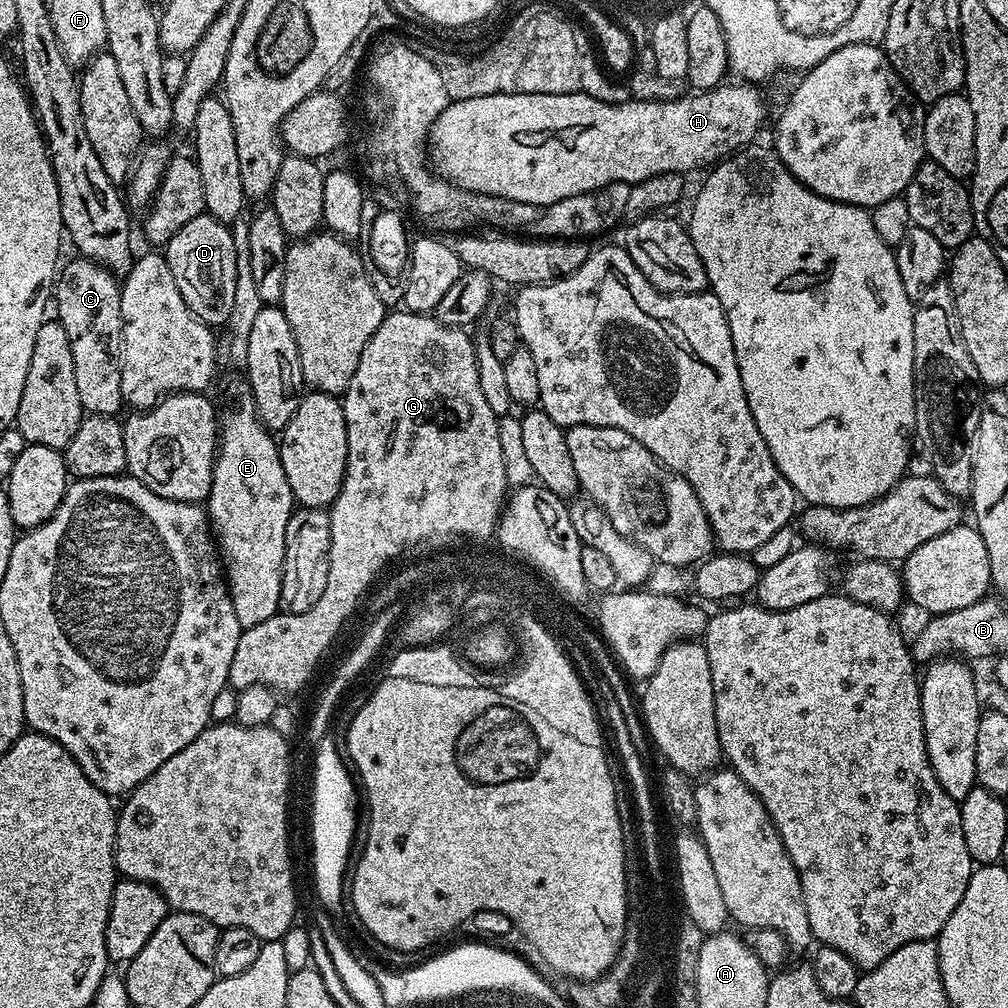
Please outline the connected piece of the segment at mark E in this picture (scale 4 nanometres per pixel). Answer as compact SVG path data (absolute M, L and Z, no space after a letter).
M247 379L230 381L224 388L224 396L229 400L229 404L222 408L218 416L216 465L206 501L206 511L228 582L228 593L234 602L234 614L238 614L241 629L246 629L258 626L258 622L266 622L266 618L281 611L280 591L286 554L286 522L290 522L292 517L294 501L290 482L286 482L286 470L282 470L277 437L269 432L258 418L256 403L252 400L252 388Z

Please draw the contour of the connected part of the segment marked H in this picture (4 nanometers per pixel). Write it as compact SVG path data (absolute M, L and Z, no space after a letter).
M725 82L718 88L667 101L629 98L617 104L607 104L581 90L566 94L507 92L453 100L446 104L432 124L430 160L435 171L457 188L533 206L547 206L571 196L585 196L587 192L596 192L609 184L633 186L667 172L688 174L691 168L715 165L755 141L752 139L764 120L764 96L756 89L759 87L751 83L732 83L736 84Z

